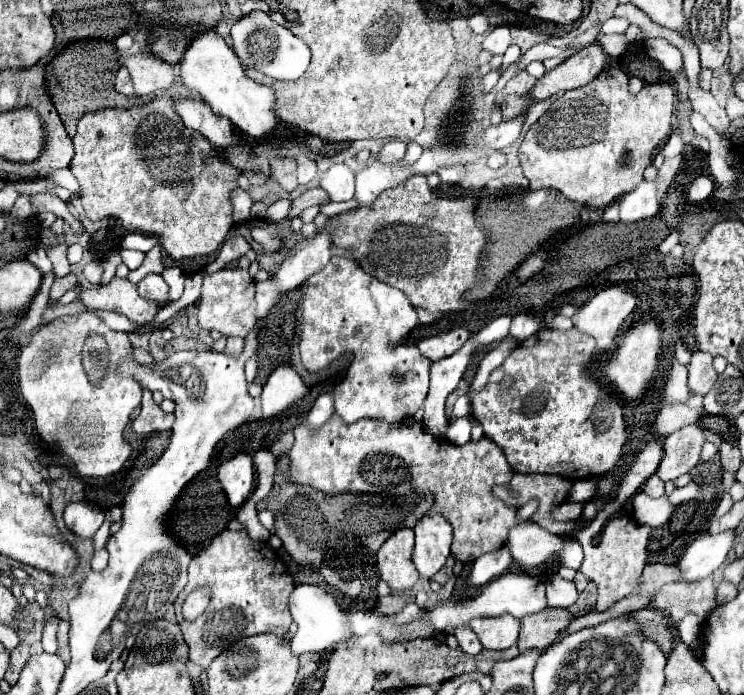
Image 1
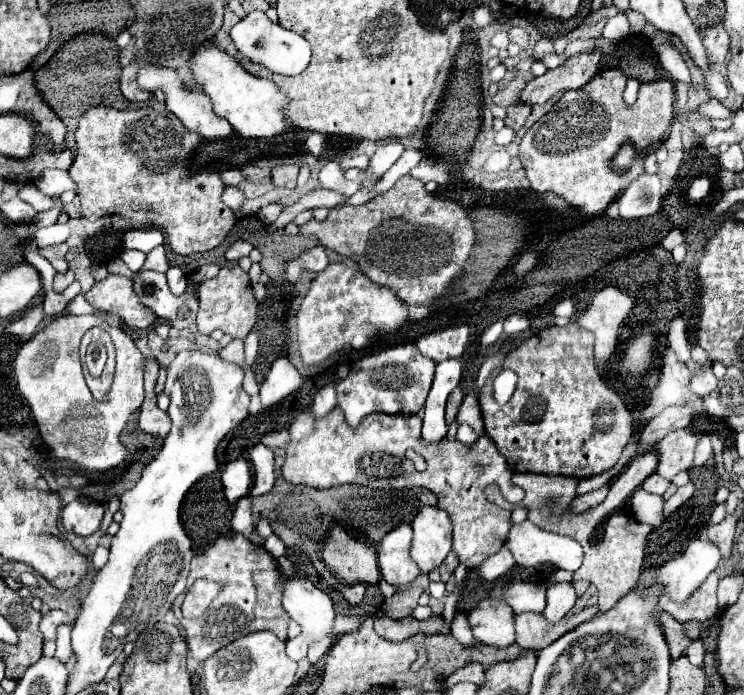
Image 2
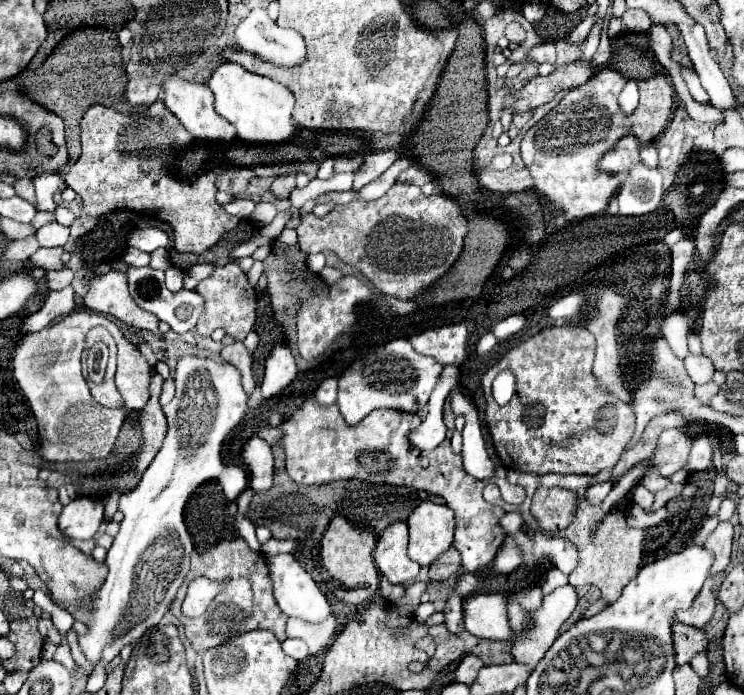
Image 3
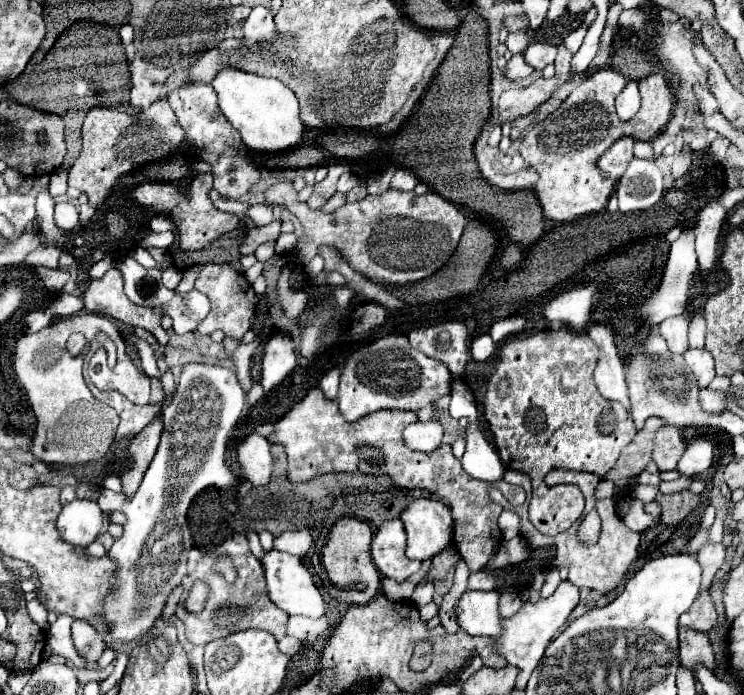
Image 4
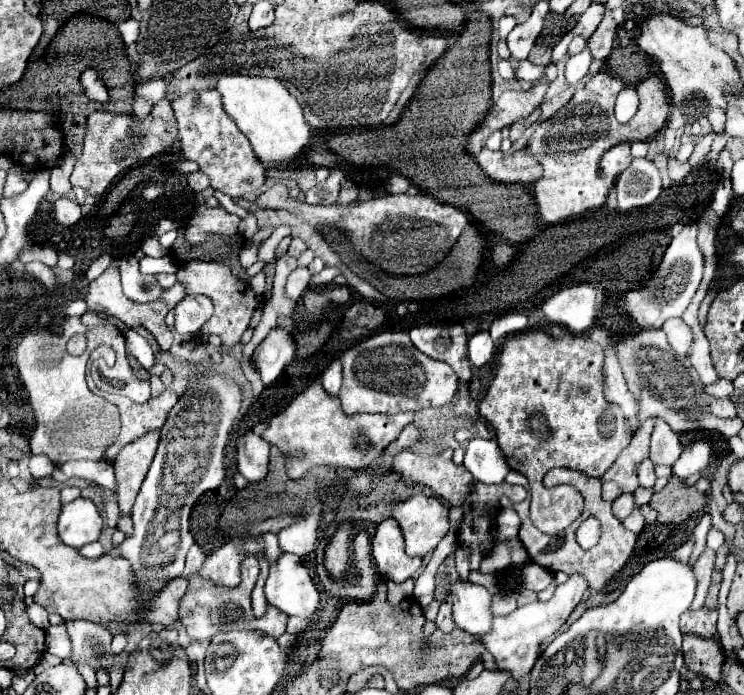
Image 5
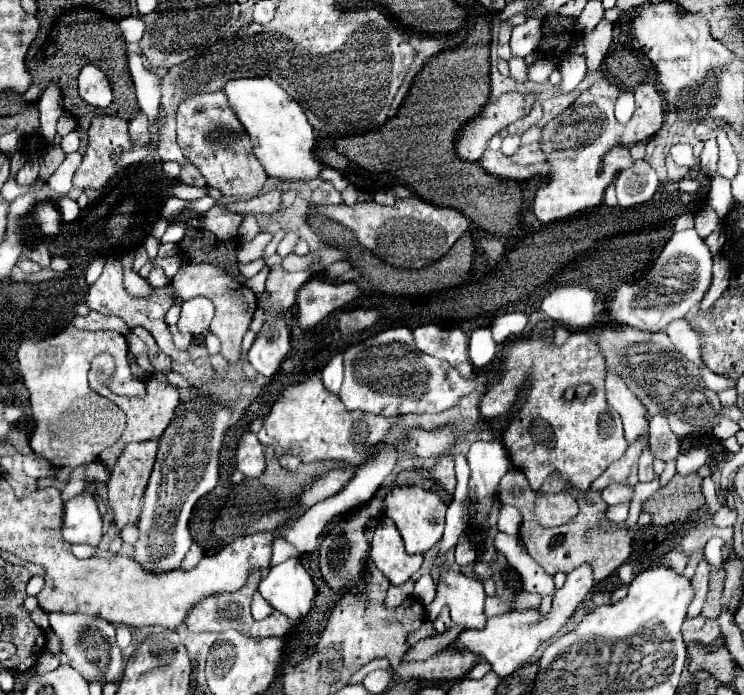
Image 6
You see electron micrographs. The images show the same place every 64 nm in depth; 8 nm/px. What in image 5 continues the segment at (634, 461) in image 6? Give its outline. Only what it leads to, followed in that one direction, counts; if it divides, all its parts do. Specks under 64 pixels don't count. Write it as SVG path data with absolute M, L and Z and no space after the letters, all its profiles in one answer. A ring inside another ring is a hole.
M648 418L632 436L632 442L628 448L624 448L624 452L616 458L616 464L612 464L612 468L602 476L602 482L614 480L622 492L634 492L638 488L638 466L644 458L648 458L650 452L650 434L654 428L656 418Z

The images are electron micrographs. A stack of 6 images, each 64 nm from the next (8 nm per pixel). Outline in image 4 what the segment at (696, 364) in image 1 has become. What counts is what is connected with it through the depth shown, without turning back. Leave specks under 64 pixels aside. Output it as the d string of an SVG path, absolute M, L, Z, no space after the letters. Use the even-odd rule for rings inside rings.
M700 388L698 398L702 409L707 412L723 412L726 410L724 392Z

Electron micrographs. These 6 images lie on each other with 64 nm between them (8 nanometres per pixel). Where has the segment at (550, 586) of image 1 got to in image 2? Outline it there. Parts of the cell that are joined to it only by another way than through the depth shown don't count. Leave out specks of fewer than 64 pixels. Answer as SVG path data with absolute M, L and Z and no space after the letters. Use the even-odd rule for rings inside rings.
M550 582L548 584L548 604L544 616L548 620L560 620L570 612L576 602L576 590L572 582Z

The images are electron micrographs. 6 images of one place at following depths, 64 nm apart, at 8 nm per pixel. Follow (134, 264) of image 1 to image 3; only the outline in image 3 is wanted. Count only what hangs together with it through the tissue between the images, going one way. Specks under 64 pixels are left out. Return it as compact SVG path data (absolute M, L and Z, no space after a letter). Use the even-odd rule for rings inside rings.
M128 248L128 252L122 256L122 260L130 266L148 266L150 254L146 254L142 250L136 250L136 248Z

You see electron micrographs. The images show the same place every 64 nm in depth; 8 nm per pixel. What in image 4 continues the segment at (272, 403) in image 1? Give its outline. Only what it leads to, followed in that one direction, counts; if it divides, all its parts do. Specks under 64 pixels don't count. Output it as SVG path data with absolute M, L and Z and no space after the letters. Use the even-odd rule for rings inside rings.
M274 334L266 348L262 358L262 386L266 392L274 390L278 384L282 384L296 368L296 356L294 356L294 344L292 338L286 334Z

